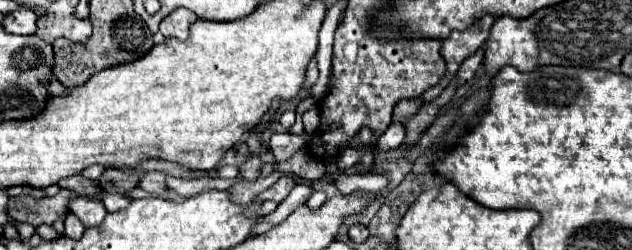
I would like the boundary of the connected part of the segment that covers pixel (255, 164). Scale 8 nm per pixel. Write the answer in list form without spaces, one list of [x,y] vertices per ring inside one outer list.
[[[251,156],[245,164],[239,166],[239,172],[241,172],[243,180],[253,182],[257,178],[257,172],[259,172],[259,156]]]

